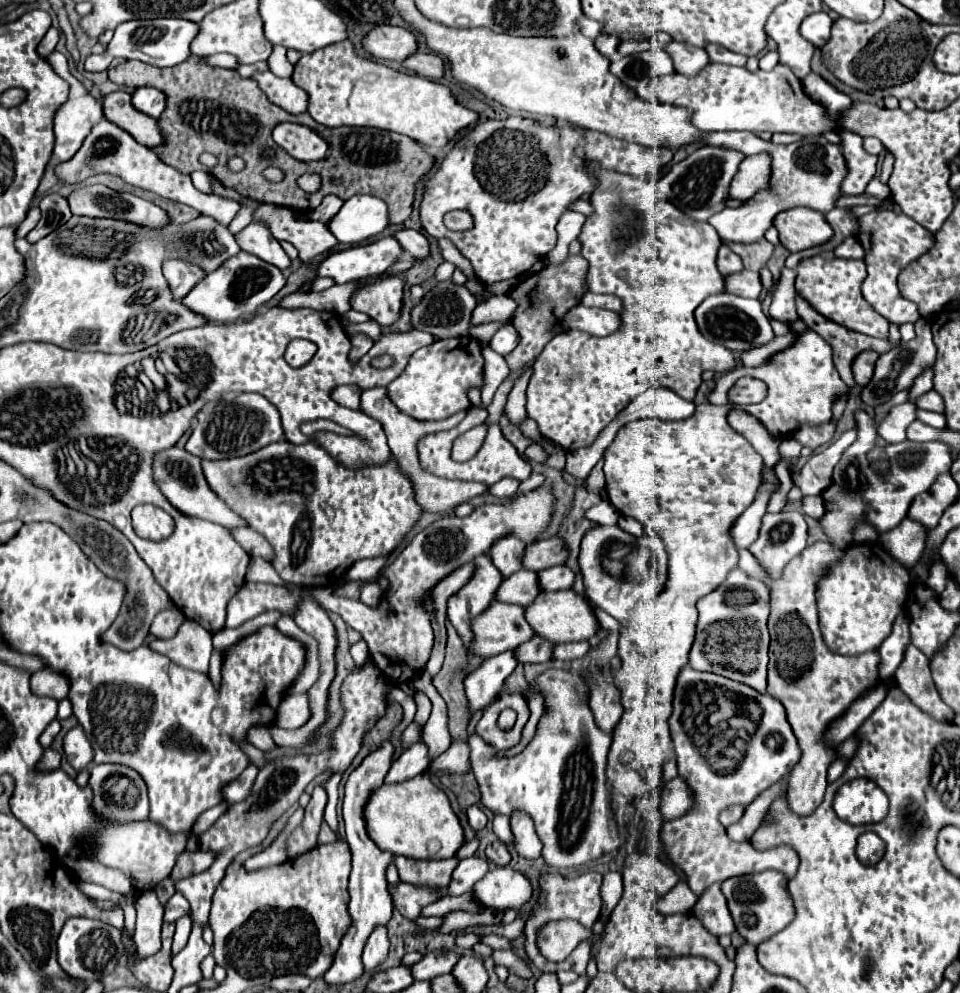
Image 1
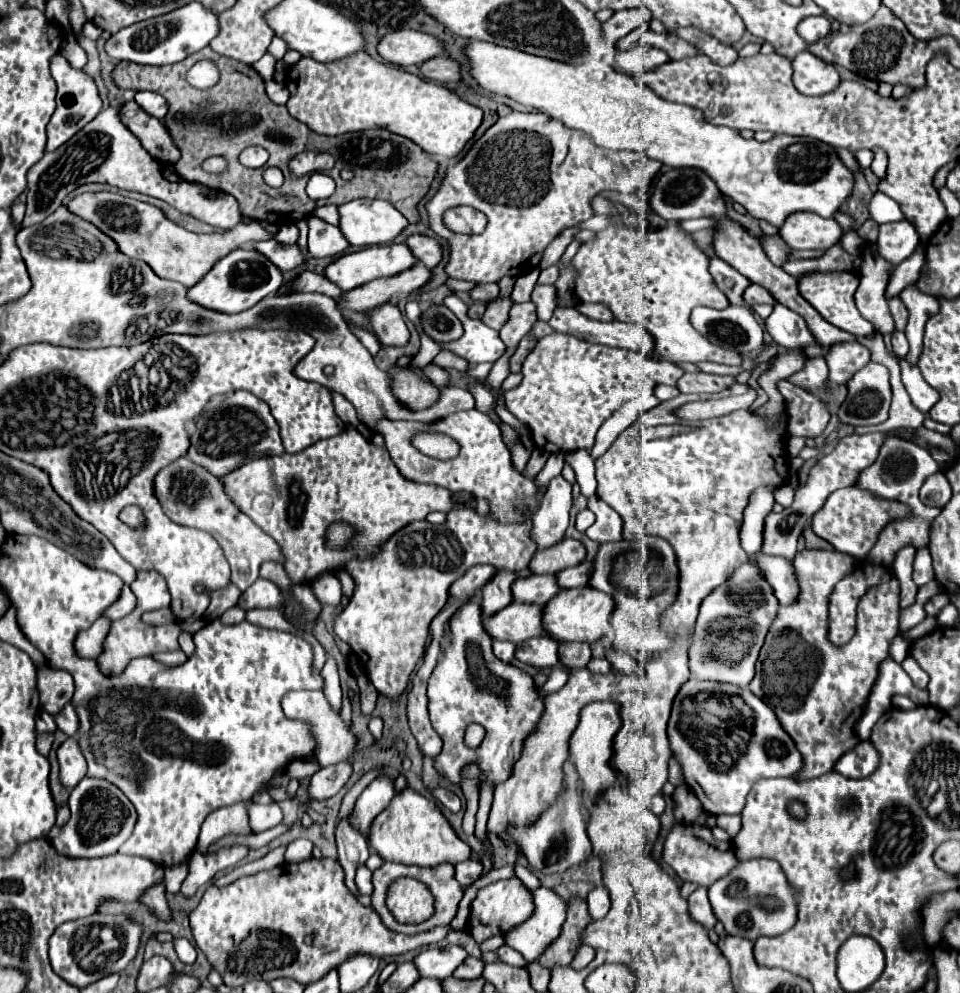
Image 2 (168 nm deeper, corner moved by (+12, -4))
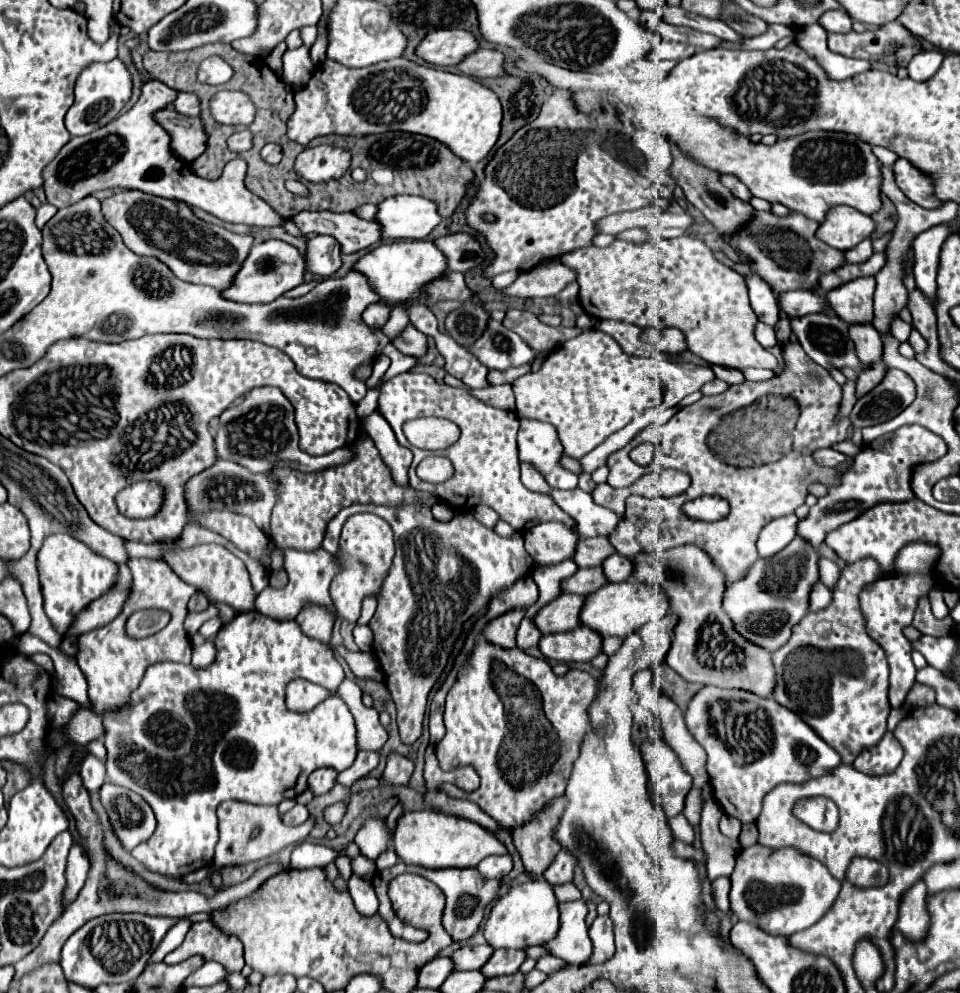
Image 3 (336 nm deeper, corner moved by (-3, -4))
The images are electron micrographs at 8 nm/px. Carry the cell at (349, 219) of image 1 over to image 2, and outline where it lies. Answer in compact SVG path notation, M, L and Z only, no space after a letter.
M351 200L339 206L339 230L351 246L387 244L407 224L387 200Z

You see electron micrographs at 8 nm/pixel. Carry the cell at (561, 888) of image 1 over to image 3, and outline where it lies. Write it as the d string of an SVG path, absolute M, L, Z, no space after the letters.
M598 916L590 926L590 940L594 946L590 964L600 964L612 958L614 954L614 932L612 932L612 920L608 916Z

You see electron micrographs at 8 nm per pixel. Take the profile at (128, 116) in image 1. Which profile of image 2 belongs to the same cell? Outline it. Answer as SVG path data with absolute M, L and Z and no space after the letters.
M135 102L121 104L121 122L139 138L143 148L165 164L175 164L179 158L179 150L167 134L161 120L145 114Z

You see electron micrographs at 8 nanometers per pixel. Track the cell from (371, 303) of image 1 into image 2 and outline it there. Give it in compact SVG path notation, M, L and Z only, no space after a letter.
M385 302L373 310L367 310L365 314L369 318L371 330L377 334L381 344L385 346L405 346L407 344L409 330L395 304Z

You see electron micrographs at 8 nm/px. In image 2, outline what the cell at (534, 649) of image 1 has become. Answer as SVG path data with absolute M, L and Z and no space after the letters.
M537 636L529 638L521 644L517 644L515 658L523 664L529 664L533 668L545 668L545 666L555 666L559 662L557 658L557 642L547 636Z

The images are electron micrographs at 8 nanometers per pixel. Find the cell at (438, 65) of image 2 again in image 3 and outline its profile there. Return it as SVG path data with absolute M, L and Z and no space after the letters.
M478 48L474 54L470 54L468 58L464 58L458 64L458 70L466 76L474 76L474 78L488 78L488 76L504 76L504 62L506 56L500 50L486 50L486 48Z

